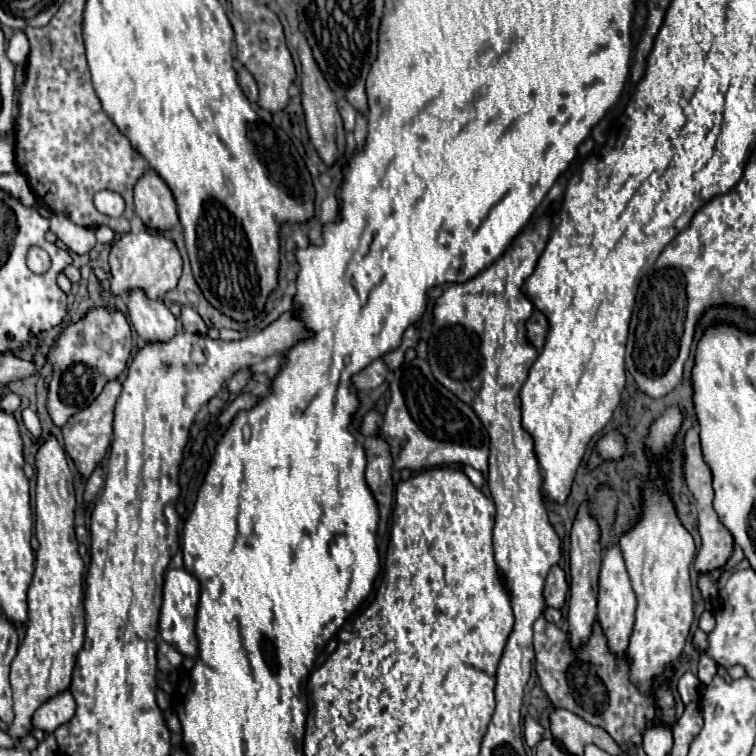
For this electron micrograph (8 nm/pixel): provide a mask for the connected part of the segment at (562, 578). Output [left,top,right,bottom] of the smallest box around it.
[544,565,568,609]

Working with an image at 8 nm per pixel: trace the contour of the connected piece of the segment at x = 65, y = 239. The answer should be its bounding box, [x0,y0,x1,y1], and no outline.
[50,213,96,255]

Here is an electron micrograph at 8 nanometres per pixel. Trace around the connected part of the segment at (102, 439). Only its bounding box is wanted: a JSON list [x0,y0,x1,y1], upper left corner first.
[62,381,122,479]

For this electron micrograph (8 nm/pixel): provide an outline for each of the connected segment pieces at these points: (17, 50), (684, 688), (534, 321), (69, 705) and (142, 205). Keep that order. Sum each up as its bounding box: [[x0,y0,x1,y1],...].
[[6,31,28,83],[677,672,700,705],[528,309,548,351],[34,691,76,733],[134,171,178,231]]

